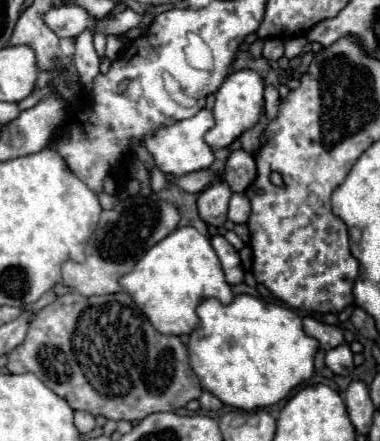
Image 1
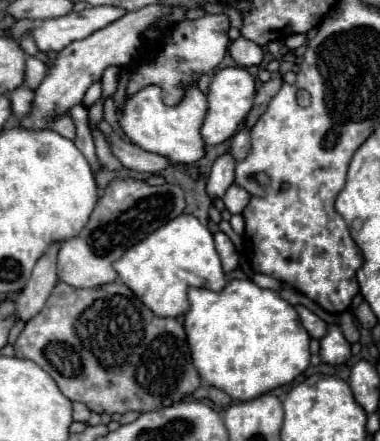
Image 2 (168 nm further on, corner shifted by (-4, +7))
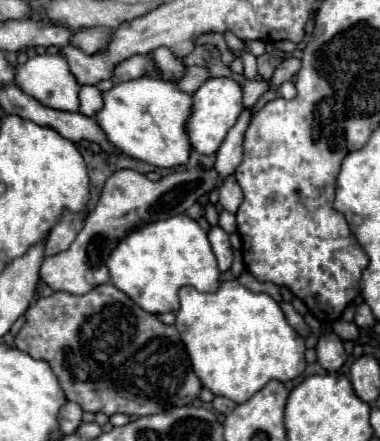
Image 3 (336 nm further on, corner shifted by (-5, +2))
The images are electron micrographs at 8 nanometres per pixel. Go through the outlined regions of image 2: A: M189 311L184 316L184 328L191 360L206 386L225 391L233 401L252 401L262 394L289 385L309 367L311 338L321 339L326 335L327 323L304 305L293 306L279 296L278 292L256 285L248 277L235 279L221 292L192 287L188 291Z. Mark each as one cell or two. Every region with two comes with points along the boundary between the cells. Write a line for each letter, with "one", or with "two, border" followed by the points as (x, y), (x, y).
A: two, border (295, 307), (294, 309), (302, 326), (311, 337)

